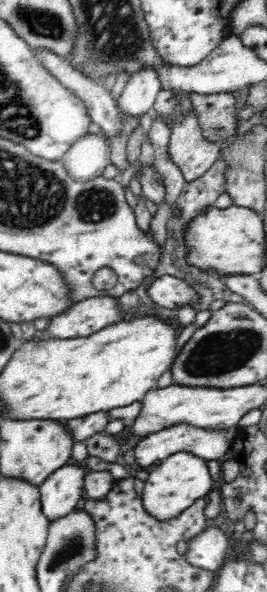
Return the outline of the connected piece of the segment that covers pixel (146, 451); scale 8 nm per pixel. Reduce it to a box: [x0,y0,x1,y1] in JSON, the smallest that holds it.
[131,424,238,469]

